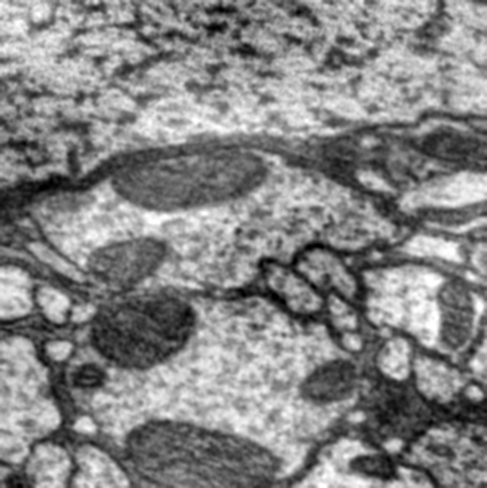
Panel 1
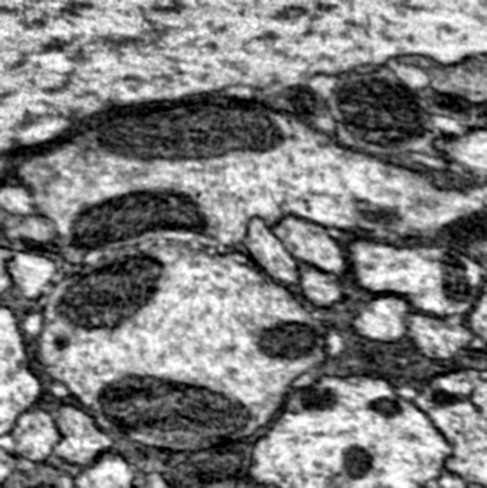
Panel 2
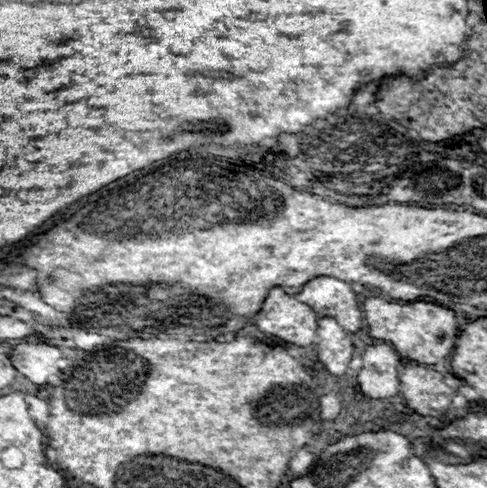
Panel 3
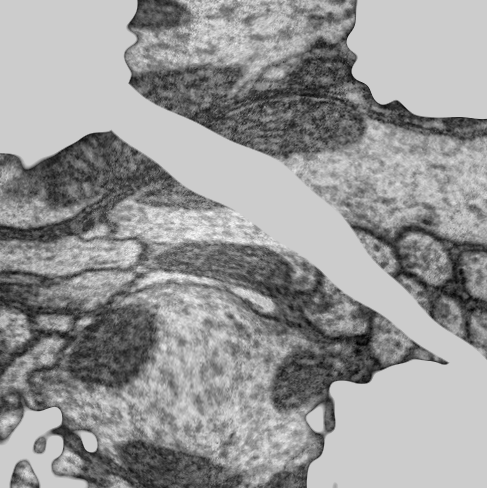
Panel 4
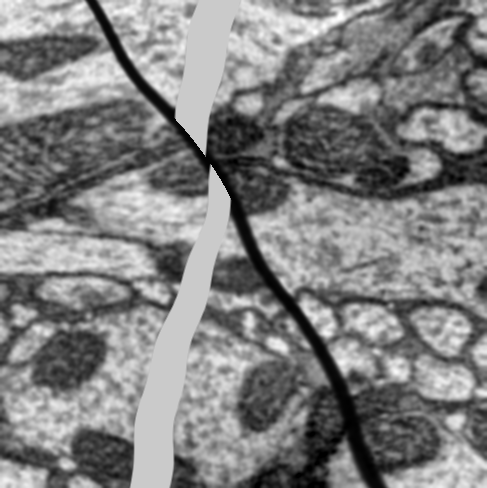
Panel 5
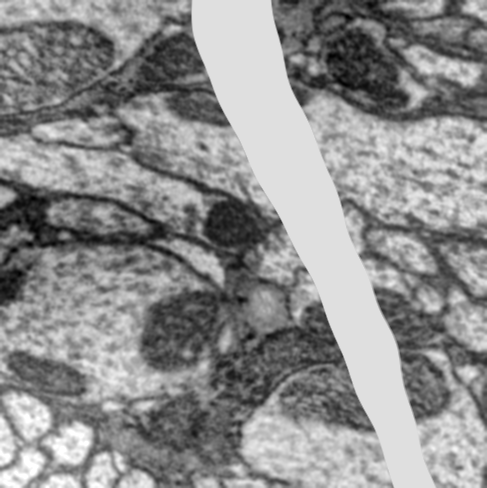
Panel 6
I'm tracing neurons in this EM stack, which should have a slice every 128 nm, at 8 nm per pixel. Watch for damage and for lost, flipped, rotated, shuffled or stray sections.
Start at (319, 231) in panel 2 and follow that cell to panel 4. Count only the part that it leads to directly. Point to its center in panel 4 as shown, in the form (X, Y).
(421, 254)

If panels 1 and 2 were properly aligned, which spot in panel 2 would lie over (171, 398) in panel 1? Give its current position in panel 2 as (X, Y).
(149, 352)

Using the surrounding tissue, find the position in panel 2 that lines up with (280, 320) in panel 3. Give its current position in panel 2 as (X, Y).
(269, 259)

